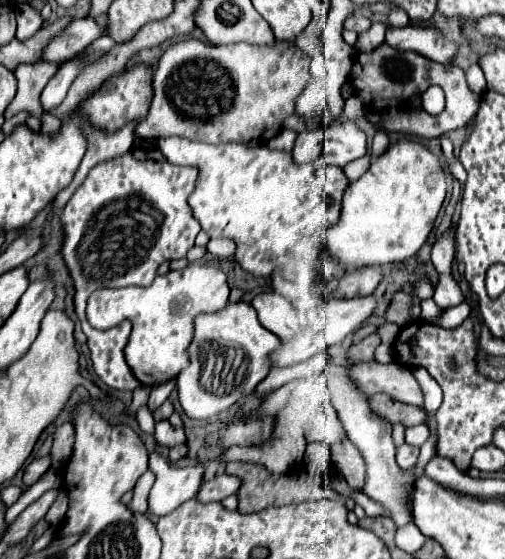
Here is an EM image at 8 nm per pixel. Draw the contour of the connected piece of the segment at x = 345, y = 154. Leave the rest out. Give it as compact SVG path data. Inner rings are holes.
M341 114L337 121L324 129L321 156L326 165L344 167L367 152L366 135Z

